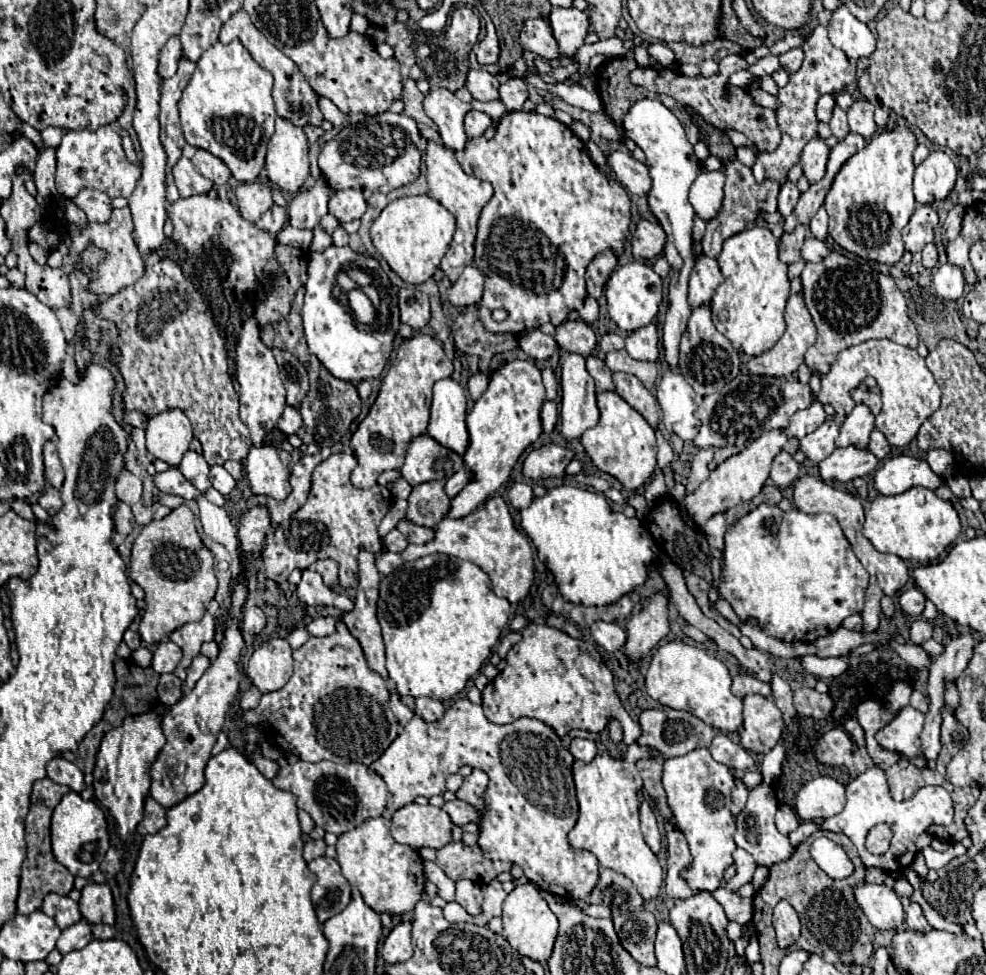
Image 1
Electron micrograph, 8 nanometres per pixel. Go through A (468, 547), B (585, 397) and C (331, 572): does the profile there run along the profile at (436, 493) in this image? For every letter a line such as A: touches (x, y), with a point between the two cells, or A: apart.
A: touches (440, 521)
B: apart
C: apart

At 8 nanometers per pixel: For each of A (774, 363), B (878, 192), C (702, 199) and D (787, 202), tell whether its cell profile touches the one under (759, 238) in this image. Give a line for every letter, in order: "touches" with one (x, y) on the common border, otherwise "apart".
A: touches (782, 333)
B: apart
C: apart
D: apart

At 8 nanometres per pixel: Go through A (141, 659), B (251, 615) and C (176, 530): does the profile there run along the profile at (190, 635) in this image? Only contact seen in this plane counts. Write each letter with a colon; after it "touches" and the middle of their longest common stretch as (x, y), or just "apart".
A: apart
B: apart
C: touches (185, 624)

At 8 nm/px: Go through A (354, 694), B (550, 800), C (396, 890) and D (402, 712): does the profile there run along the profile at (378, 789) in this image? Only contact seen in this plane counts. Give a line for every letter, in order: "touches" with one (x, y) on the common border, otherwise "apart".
A: touches (335, 762)
B: touches (385, 785)
C: touches (360, 824)
D: apart

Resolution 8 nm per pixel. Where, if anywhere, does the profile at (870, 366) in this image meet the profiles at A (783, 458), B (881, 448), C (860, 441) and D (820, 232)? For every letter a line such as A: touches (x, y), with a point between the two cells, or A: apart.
A: apart
B: touches (884, 436)
C: touches (850, 411)
D: apart

